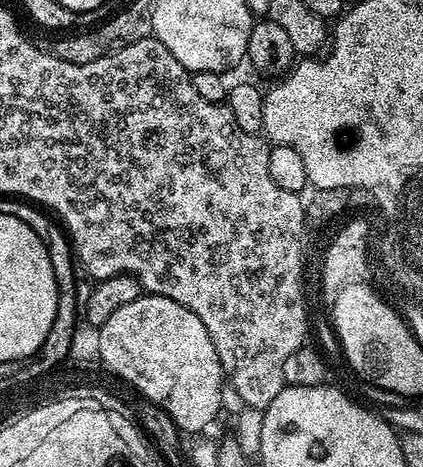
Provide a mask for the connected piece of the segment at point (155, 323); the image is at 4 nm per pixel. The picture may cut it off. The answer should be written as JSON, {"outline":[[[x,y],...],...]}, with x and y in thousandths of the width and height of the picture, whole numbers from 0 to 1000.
{"outline":[[[340,627],[317,649],[298,649],[298,657],[279,657],[251,692],[232,698],[227,739],[232,764],[253,767],[274,797],[291,801],[298,809],[340,833],[350,848],[378,859],[388,874],[407,882],[416,893],[416,906],[440,912],[437,929],[454,931],[473,927],[520,884],[520,865],[530,859],[530,833],[534,842],[534,809],[530,788],[520,782],[515,752],[506,752],[506,734],[468,675],[430,649],[411,649],[411,640],[392,640],[383,632]]]}

